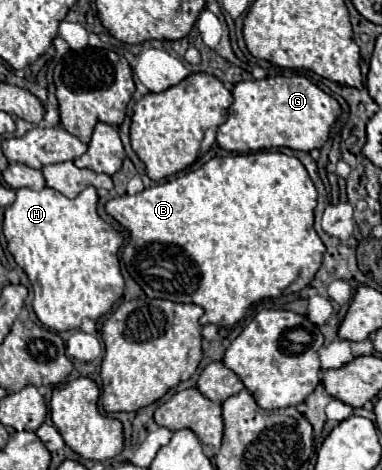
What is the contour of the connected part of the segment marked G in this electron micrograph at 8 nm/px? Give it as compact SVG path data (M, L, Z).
M273 76L239 82L233 88L233 98L229 118L217 130L217 142L223 150L239 154L281 146L303 152L321 148L329 138L331 126L341 114L339 102L305 76Z

